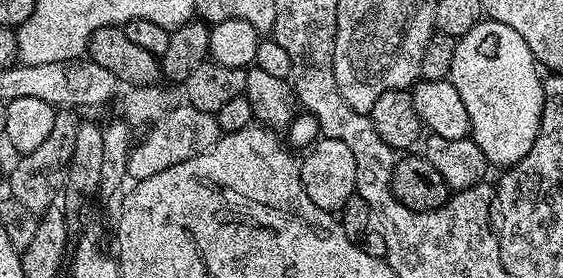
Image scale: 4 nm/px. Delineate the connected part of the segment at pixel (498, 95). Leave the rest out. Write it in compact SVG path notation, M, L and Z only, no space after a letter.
M484 18L469 34L458 37L449 79L469 110L470 139L481 146L488 165L500 164L506 170L533 148L543 113L544 77L539 72L525 38L501 22Z

